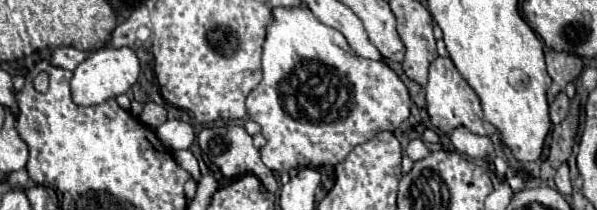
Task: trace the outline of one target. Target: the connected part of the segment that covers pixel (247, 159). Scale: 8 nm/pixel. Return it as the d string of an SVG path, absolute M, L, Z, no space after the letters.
M229 126L227 130L203 128L203 130L199 132L197 140L199 140L201 150L209 156L209 160L211 160L213 164L219 166L219 170L221 170L221 174L223 174L225 178L237 178L237 176L243 176L243 174L255 174L269 192L277 192L279 184L277 184L277 178L275 178L273 170L269 170L269 168L263 164L259 150L253 146L253 138L247 134L247 130L245 130L243 126Z

